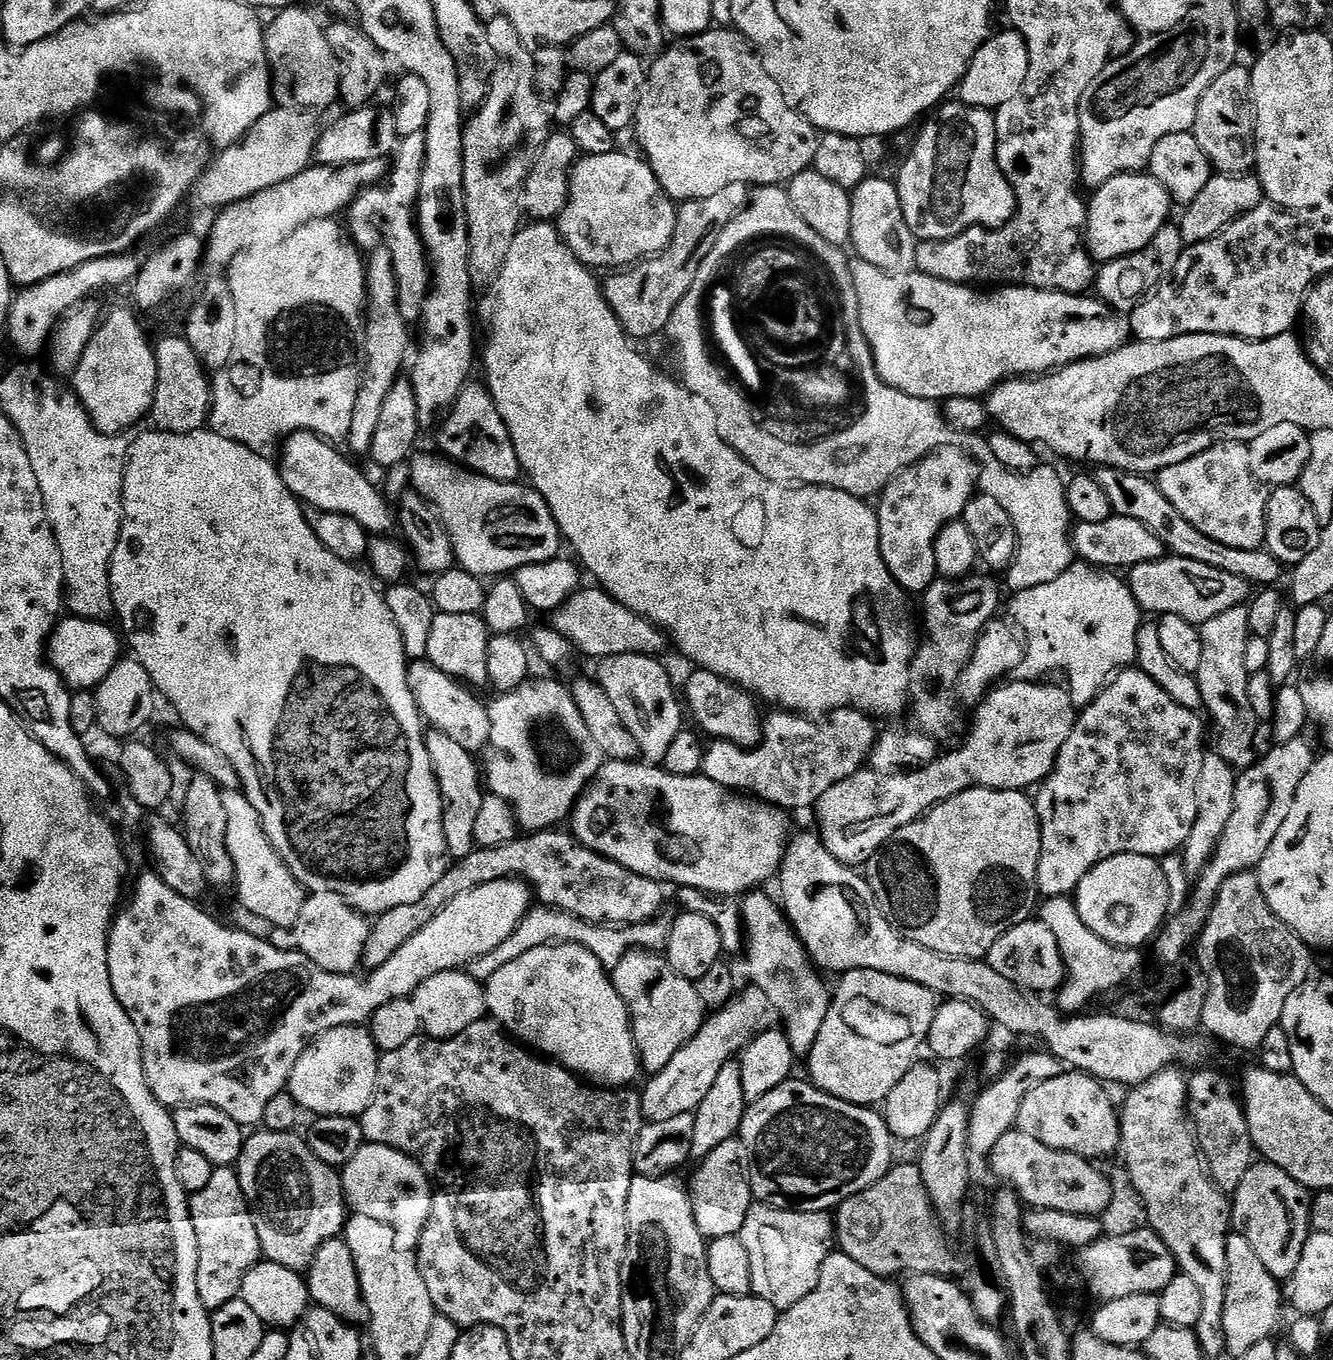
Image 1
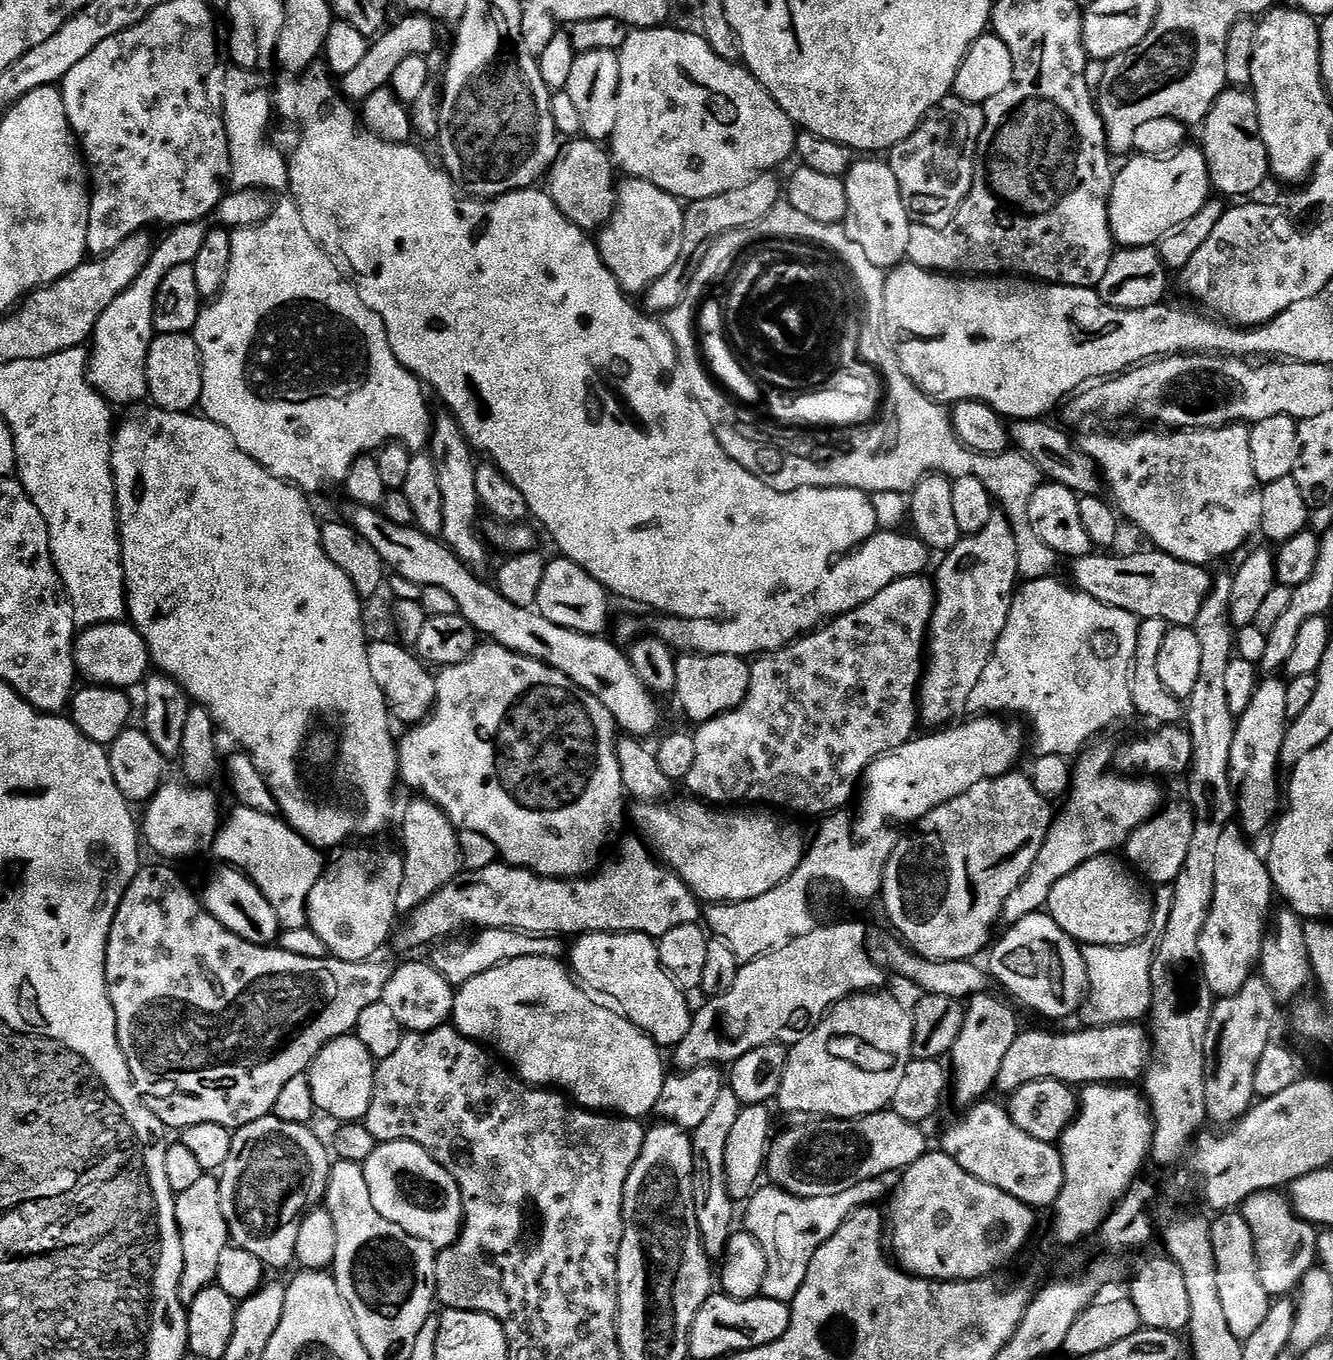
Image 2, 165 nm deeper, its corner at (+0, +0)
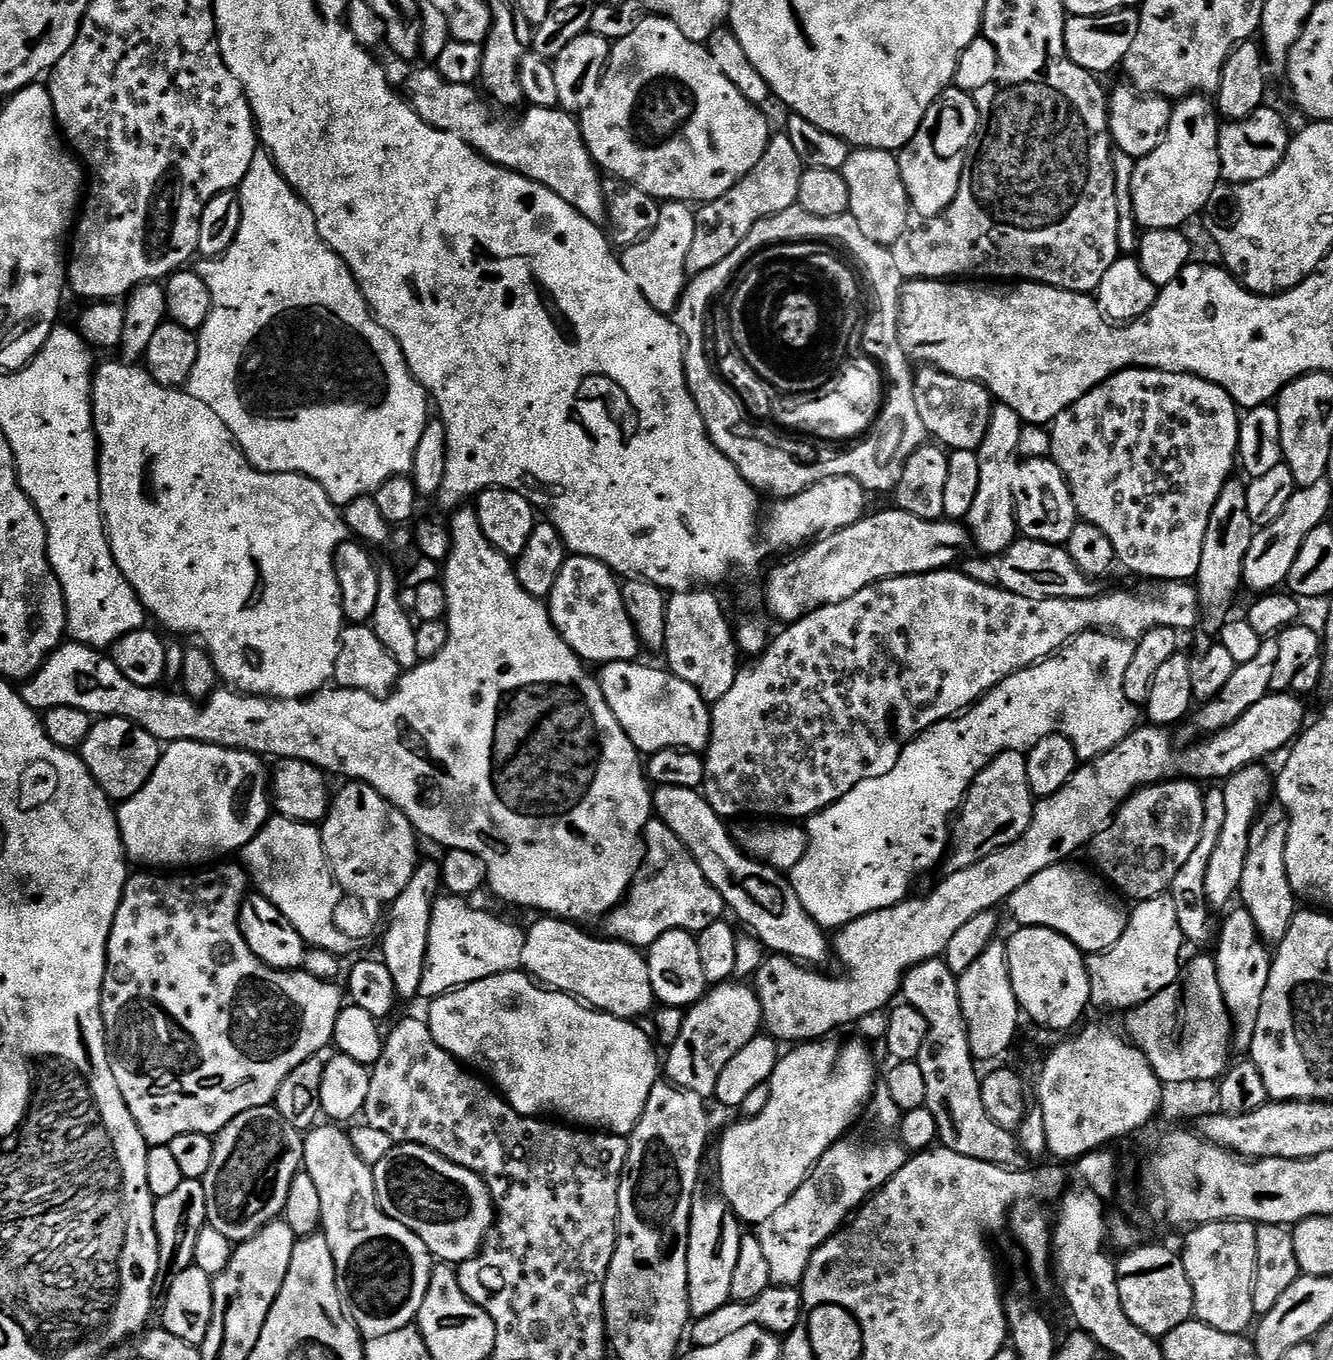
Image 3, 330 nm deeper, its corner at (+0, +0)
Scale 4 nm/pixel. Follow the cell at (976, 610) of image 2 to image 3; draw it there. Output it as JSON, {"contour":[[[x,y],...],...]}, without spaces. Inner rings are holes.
{"contour":[[[997,403],[992,409],[986,438],[982,438],[982,446],[976,452],[978,494],[974,498],[974,506],[970,506],[966,527],[972,537],[975,551],[985,556],[999,556],[1018,539],[1016,507],[1014,506],[1014,478],[1024,427],[1026,427],[1024,421],[1018,414],[1014,414],[1014,410],[1010,410],[1010,406]]]}

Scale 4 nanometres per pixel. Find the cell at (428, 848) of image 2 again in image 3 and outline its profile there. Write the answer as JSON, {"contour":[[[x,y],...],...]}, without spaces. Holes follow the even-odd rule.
{"contour":[[[425,859],[416,865],[414,878],[410,878],[406,890],[398,894],[396,901],[390,906],[392,921],[383,929],[384,956],[382,963],[390,976],[394,978],[396,995],[401,1001],[412,1000],[421,995],[424,987],[424,969],[426,968],[426,954],[430,946],[430,922],[432,921],[432,906],[442,892],[440,882],[440,865],[434,859]]]}

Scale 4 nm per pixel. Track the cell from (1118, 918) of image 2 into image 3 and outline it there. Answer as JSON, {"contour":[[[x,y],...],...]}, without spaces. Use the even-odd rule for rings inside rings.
{"contour":[[[1068,862],[1055,864],[1050,866],[1050,870],[1042,870],[1042,874],[1034,874],[1026,886],[1018,886],[1018,890],[1014,890],[1006,902],[1006,908],[1012,911],[1017,925],[1049,928],[1062,934],[1081,952],[1099,954],[1114,946],[1118,938],[1122,938],[1128,925],[1128,916],[1120,909],[1121,901],[1109,891],[1099,875],[1072,866]]]}

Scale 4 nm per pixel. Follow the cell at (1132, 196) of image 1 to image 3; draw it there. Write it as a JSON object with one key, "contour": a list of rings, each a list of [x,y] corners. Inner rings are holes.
{"contour":[[[1207,95],[1183,97],[1173,107],[1164,140],[1150,154],[1139,157],[1132,172],[1132,212],[1141,229],[1183,229],[1187,220],[1211,202],[1216,183],[1222,180],[1218,154],[1221,127],[1218,109]]]}

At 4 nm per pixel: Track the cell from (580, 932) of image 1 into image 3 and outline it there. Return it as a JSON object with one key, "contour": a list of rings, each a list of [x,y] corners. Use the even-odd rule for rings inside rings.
{"contour":[[[445,895],[432,906],[430,946],[426,954],[422,989],[425,1001],[437,1000],[439,996],[444,996],[455,988],[464,988],[494,974],[515,972],[522,965],[525,933],[468,904],[471,903],[465,902],[461,897]]]}

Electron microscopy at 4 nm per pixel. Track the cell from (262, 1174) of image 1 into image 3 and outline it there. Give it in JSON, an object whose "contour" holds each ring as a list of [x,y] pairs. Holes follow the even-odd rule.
{"contour":[[[274,1106],[255,1108],[238,1114],[222,1129],[214,1140],[214,1162],[210,1162],[210,1170],[204,1176],[206,1190],[207,1227],[218,1230],[218,1234],[226,1234],[233,1242],[254,1238],[273,1220],[284,1215],[286,1198],[290,1194],[290,1184],[302,1171],[304,1162],[304,1136]]]}

